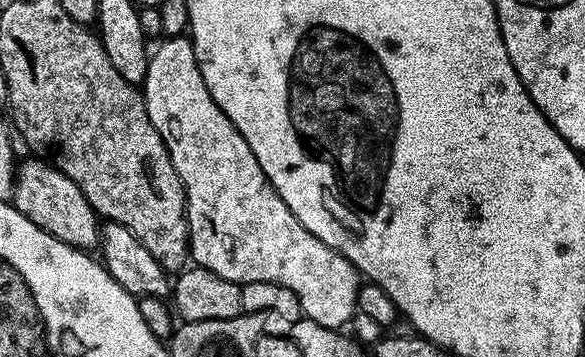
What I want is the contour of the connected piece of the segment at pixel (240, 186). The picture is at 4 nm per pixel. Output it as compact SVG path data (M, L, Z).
M182 34L162 39L161 42L162 44L158 48L152 49L143 85L143 95L147 106L147 118L151 118L151 126L155 126L155 130L159 130L159 134L171 154L171 162L185 187L185 217L189 223L189 255L192 263L196 267L206 268L219 274L219 278L227 278L240 285L247 282L275 282L279 286L287 286L287 290L291 290L299 298L299 306L304 319L324 328L344 329L346 327L344 324L357 312L357 291L363 283L357 267L347 258L343 258L343 254L331 250L331 246L327 246L327 242L319 242L319 238L315 238L315 234L311 234L311 230L307 230L307 226L303 226L303 222L299 222L299 218L295 218L295 214L291 214L287 202L283 202L283 198L279 198L279 194L271 186L267 174L263 174L259 162L255 162L255 154L251 154L251 146L247 146L243 134L239 134L239 130L235 130L231 118L227 118L227 114L223 114L223 110L219 110L215 98L211 98L211 94L207 90L207 82L203 82L203 74L197 65L192 39L188 35Z

